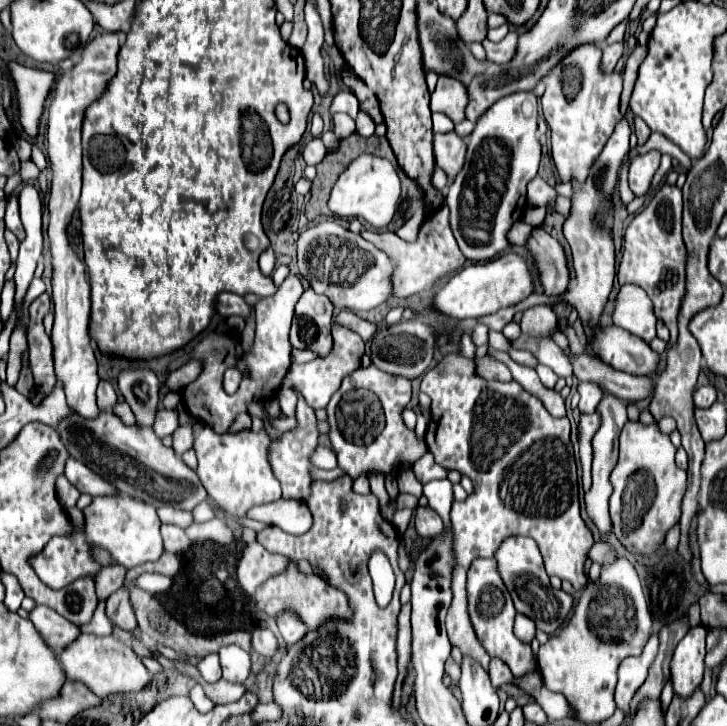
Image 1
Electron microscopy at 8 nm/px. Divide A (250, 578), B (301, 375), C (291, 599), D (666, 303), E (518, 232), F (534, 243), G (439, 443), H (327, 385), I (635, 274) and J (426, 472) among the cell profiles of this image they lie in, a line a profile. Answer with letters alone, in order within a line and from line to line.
A
B H
C
D I
E
F
G
J

